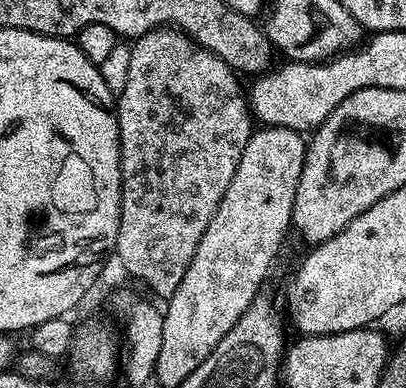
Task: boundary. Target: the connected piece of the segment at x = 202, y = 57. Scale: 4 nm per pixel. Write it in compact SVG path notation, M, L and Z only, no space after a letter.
M176 28L152 30L136 39L129 46L129 51L131 65L127 72L127 84L123 84L115 98L117 131L121 137L121 215L115 255L117 254L122 268L131 277L138 278L147 289L154 290L161 300L168 300L175 288L179 288L183 276L187 276L187 268L195 256L195 248L199 248L199 240L203 240L203 232L207 232L207 224L211 224L211 216L215 216L219 200L223 200L223 192L227 192L227 184L231 184L231 176L235 176L235 168L239 168L243 148L247 148L255 129L255 119L249 109L249 99L243 86L241 90L242 79L222 58L193 41L185 31Z

